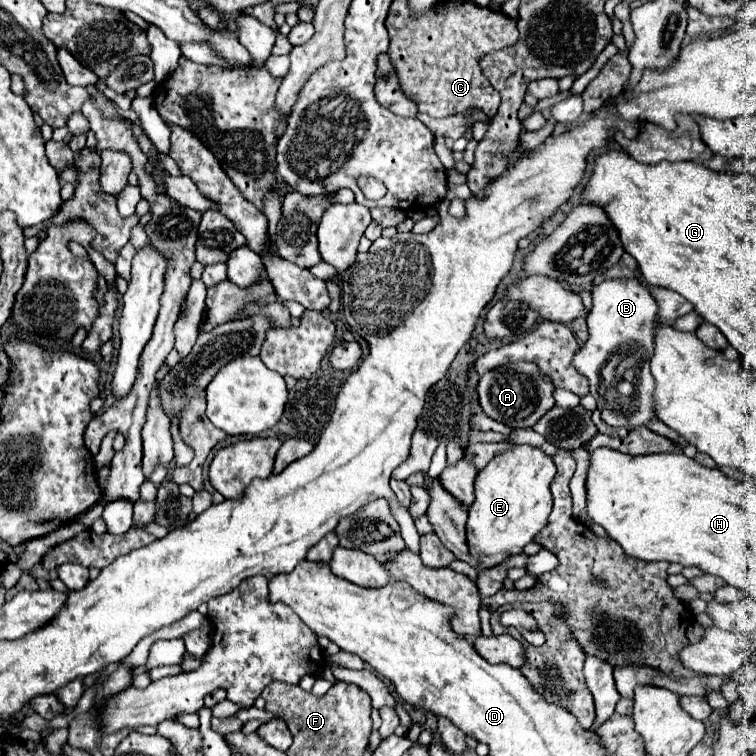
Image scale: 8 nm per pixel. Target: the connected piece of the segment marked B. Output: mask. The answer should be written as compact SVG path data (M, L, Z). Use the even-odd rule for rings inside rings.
M636 278L604 280L592 288L594 306L588 314L588 342L574 358L574 366L590 382L590 394L598 402L602 420L610 426L638 428L652 418L650 358L654 354L654 328L658 326L658 304Z

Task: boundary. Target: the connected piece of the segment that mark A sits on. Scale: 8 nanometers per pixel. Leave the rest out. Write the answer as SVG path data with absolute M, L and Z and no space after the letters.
M508 362L480 376L476 394L478 404L486 416L510 426L510 428L532 428L550 408L554 408L552 396L554 384L544 376L534 362Z

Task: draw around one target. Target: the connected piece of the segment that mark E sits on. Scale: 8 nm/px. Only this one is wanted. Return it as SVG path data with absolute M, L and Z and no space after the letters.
M510 446L508 450L496 454L480 472L466 458L458 460L454 466L448 464L442 470L440 482L444 488L464 506L470 506L466 524L468 546L482 566L496 566L500 560L520 554L522 548L544 528L552 512L550 484L554 474L556 466L552 456L534 446Z

